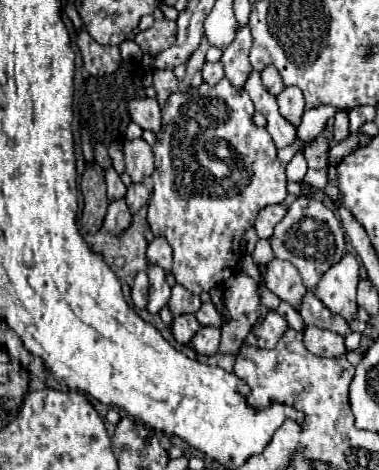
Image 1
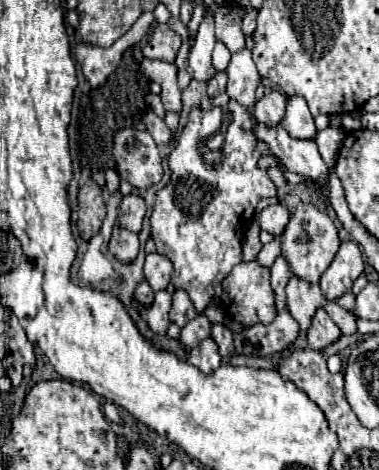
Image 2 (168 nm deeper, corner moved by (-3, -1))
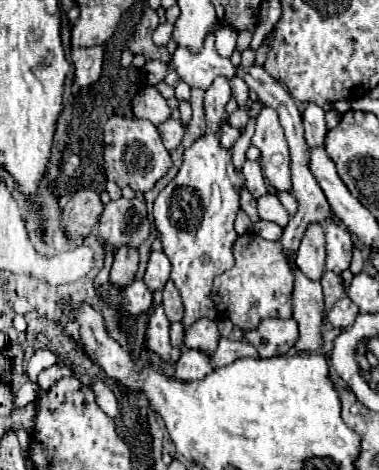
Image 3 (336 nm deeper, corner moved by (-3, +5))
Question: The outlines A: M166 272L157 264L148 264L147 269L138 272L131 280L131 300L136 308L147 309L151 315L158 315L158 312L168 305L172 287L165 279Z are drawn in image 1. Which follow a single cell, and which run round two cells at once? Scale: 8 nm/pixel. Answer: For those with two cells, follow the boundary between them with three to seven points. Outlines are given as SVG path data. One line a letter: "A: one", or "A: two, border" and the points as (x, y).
A: two, border (145, 270), (149, 285), (146, 307)

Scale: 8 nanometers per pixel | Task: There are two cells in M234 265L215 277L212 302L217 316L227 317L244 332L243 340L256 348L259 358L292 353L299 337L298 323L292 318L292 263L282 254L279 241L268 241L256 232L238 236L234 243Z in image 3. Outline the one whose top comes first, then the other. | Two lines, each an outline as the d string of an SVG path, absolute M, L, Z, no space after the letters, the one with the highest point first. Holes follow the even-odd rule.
M256 232L238 236L234 243L234 265L215 277L212 302L217 316L227 317L243 332L254 329L262 319L288 319L292 315L293 270L292 263L282 254L279 241L268 241Z
M292 316L288 319L266 318L243 335L243 340L256 348L259 358L270 358L292 353L299 327Z

